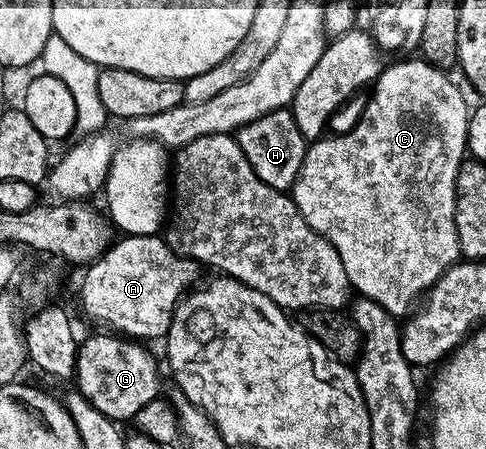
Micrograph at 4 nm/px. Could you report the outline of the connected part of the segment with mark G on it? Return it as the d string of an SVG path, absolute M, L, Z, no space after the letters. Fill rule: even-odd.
M114 332L106 333L83 337L79 341L74 378L76 389L88 404L92 404L92 408L96 408L96 412L104 412L104 416L122 424L125 418L126 421L133 420L144 404L159 397L158 362L142 347L145 345L141 341Z

